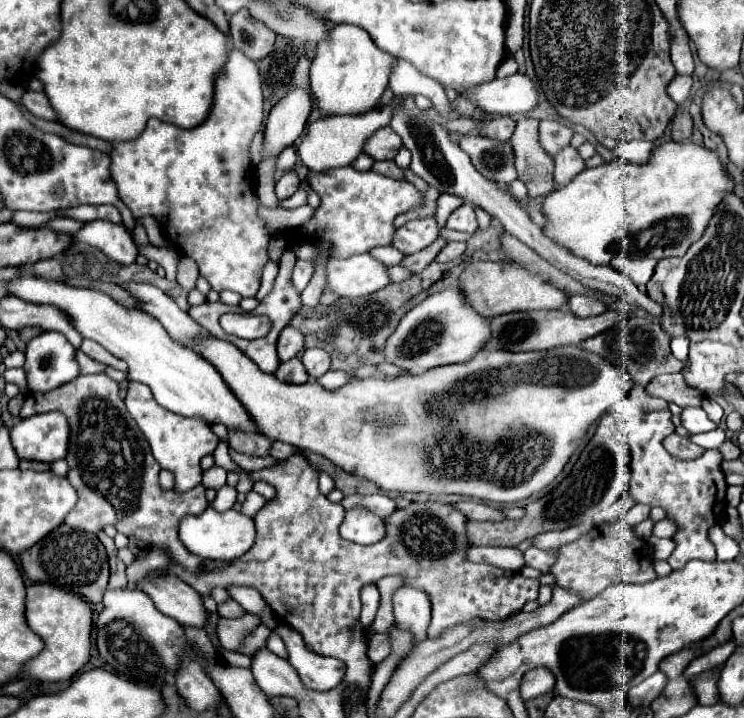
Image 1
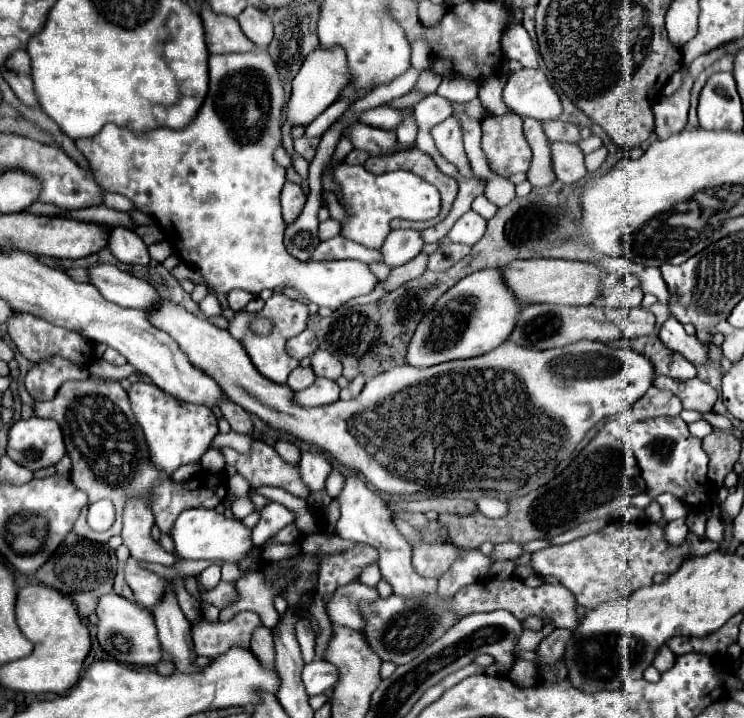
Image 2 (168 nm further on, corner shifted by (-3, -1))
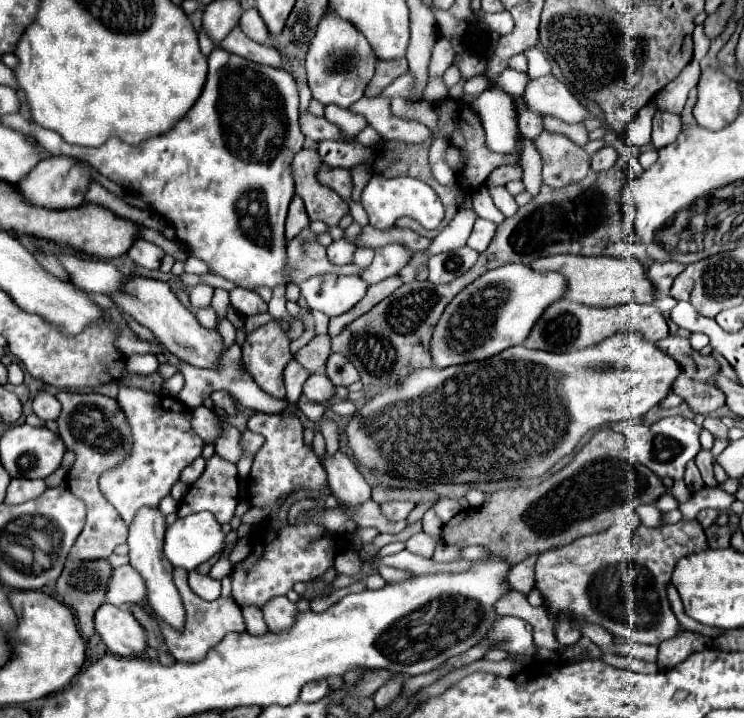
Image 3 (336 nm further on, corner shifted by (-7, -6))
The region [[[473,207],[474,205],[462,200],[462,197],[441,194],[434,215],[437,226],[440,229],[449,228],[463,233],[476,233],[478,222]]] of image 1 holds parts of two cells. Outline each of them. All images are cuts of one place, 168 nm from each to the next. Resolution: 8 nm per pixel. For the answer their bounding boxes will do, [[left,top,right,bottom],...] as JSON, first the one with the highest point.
[[434,194,466,229],[446,203,478,233]]

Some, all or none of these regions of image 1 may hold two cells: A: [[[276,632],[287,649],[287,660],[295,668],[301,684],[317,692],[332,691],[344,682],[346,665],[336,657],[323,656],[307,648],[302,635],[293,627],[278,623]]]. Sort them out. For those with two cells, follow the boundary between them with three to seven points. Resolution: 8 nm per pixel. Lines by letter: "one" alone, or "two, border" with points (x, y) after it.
A: one

